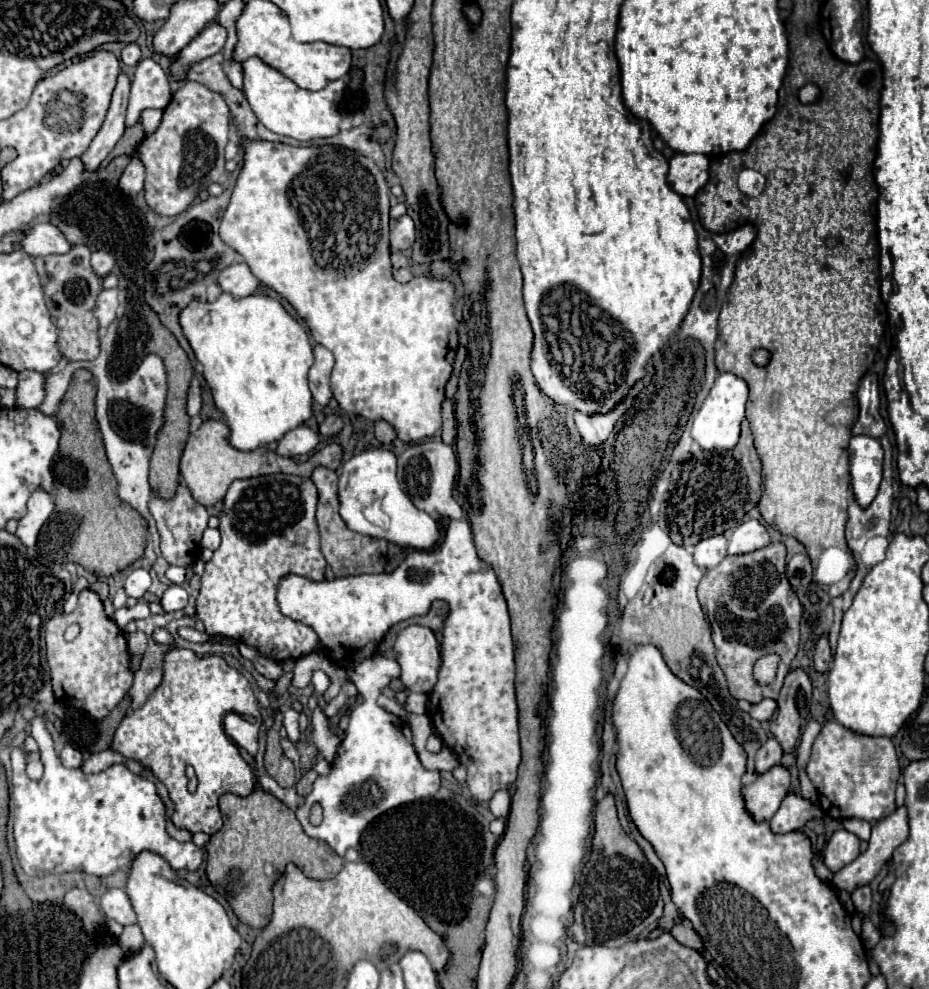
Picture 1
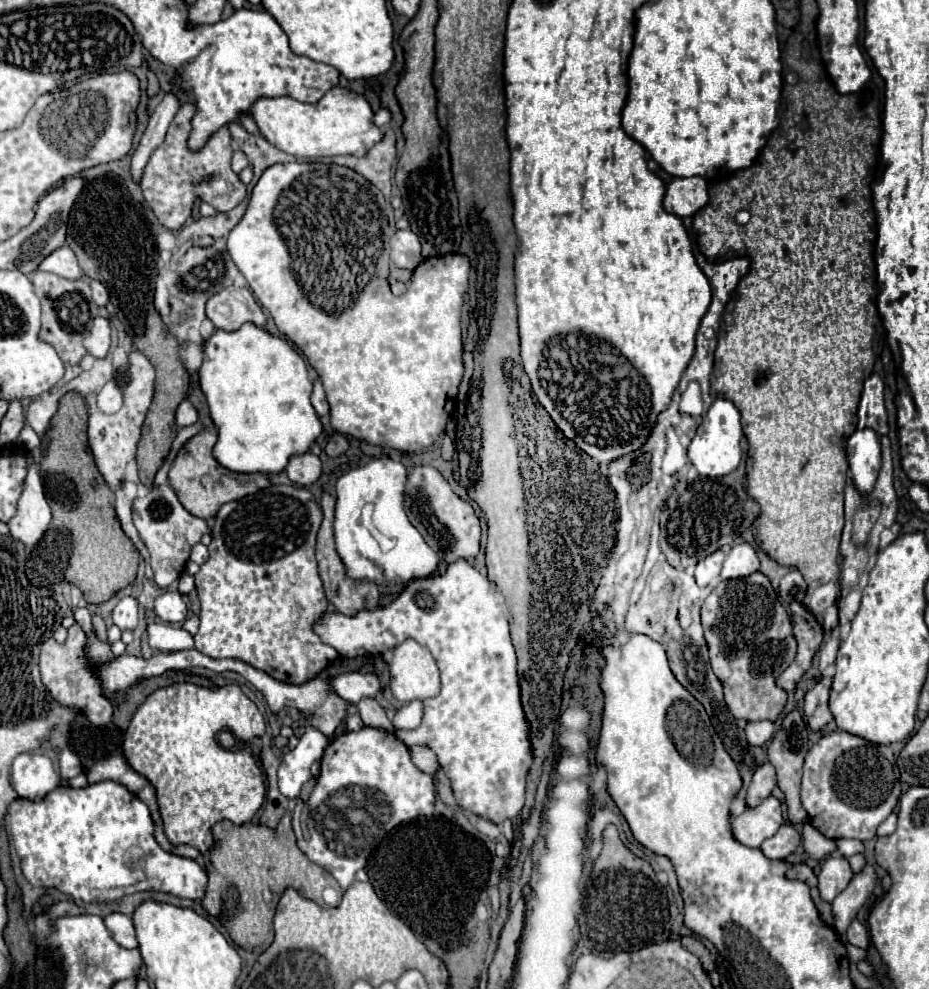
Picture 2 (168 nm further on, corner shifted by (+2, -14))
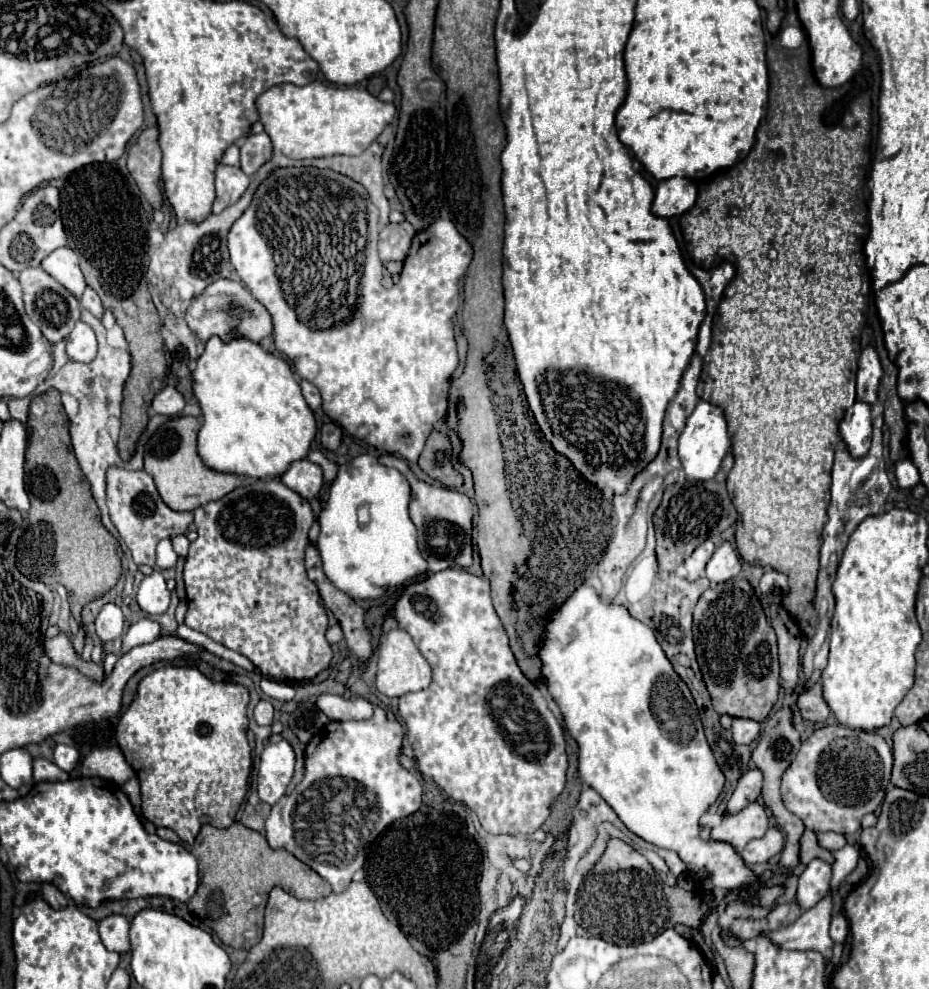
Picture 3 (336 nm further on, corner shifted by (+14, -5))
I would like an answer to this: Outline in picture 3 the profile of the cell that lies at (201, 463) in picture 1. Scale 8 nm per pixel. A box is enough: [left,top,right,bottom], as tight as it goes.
[144,417,240,511]

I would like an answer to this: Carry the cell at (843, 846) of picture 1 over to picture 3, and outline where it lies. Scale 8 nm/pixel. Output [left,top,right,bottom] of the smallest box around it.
[796,859,832,911]

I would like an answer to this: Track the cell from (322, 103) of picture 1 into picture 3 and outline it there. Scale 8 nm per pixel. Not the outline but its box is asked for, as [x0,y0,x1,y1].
[258,81,394,159]

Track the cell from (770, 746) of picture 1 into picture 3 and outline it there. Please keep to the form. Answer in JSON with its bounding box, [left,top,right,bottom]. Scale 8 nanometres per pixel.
[726,769,762,815]

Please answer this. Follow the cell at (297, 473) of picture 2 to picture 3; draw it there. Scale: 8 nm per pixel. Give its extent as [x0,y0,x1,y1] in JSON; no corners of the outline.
[280,459,322,501]

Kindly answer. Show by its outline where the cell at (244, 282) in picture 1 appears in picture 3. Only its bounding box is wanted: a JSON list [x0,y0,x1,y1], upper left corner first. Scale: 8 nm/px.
[186,279,272,343]

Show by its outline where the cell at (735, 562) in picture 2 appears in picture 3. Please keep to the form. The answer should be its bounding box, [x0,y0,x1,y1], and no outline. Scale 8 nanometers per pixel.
[706,541,742,583]

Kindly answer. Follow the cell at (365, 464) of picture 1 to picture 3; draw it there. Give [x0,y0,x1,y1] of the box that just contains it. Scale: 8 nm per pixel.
[316,455,428,600]

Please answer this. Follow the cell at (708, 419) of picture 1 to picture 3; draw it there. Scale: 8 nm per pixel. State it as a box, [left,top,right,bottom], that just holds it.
[678,401,730,481]

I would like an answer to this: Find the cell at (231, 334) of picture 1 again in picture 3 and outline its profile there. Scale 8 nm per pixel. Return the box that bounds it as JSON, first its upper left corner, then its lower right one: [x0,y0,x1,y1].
[192,337,316,479]

